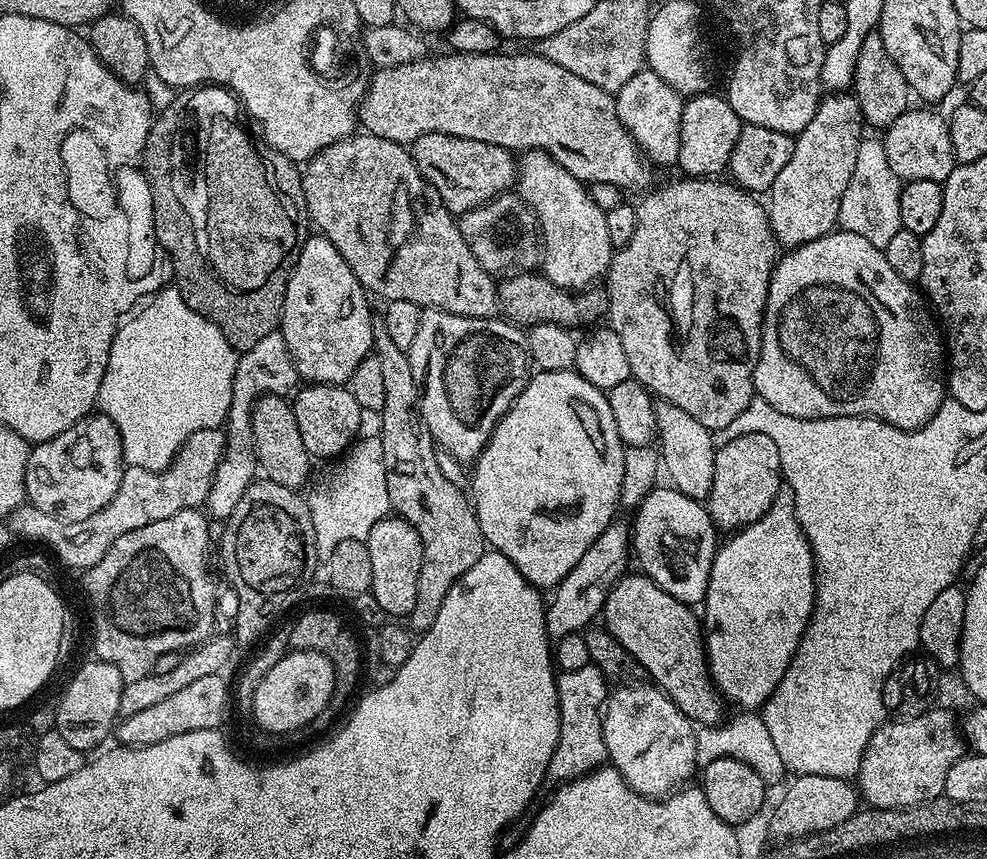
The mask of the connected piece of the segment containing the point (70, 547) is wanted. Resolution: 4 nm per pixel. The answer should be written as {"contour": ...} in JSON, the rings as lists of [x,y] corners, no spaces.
{"contour":[[[223,427],[194,430],[194,434],[190,434],[190,438],[186,438],[184,445],[176,451],[169,468],[151,472],[125,467],[118,494],[114,494],[114,498],[102,506],[98,514],[90,514],[90,518],[82,518],[82,522],[70,522],[25,502],[11,514],[11,531],[19,539],[21,536],[24,540],[33,540],[36,544],[52,548],[51,555],[68,568],[90,569],[98,558],[102,558],[102,554],[106,554],[106,550],[110,550],[110,546],[114,546],[114,542],[118,542],[118,538],[122,538],[122,534],[130,534],[130,530],[138,530],[150,522],[162,522],[162,518],[170,518],[170,514],[178,514],[178,510],[199,509],[208,499],[208,491],[218,462],[224,457],[225,447],[226,432]]]}

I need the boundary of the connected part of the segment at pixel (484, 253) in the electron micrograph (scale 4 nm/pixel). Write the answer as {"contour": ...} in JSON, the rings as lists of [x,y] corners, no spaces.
{"contour":[[[509,190],[494,200],[463,213],[458,220],[462,238],[477,262],[493,277],[503,278],[517,272],[531,272],[542,264],[540,225],[531,208],[515,191]]]}

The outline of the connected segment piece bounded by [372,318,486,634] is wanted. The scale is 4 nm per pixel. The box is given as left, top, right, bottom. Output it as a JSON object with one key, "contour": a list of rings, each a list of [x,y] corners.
{"contour":[[[383,318],[372,321],[372,343],[382,369],[382,386],[386,390],[384,408],[378,413],[378,435],[386,458],[386,490],[390,490],[392,512],[418,530],[424,547],[416,601],[410,617],[413,633],[422,634],[434,626],[434,618],[438,618],[438,610],[442,610],[450,586],[454,586],[454,582],[484,555],[486,541],[478,526],[473,501],[466,492],[464,497],[463,490],[444,473],[436,457],[438,445],[420,416],[421,385],[414,378],[407,351],[392,341]]]}

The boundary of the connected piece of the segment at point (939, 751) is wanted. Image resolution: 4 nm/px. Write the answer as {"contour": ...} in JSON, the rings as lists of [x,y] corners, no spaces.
{"contour":[[[933,706],[927,712],[914,718],[892,718],[880,725],[879,730],[870,738],[860,763],[860,770],[854,780],[865,805],[874,808],[913,808],[926,800],[935,800],[944,791],[944,779],[954,766],[966,754],[966,741],[961,725],[944,708]]]}

